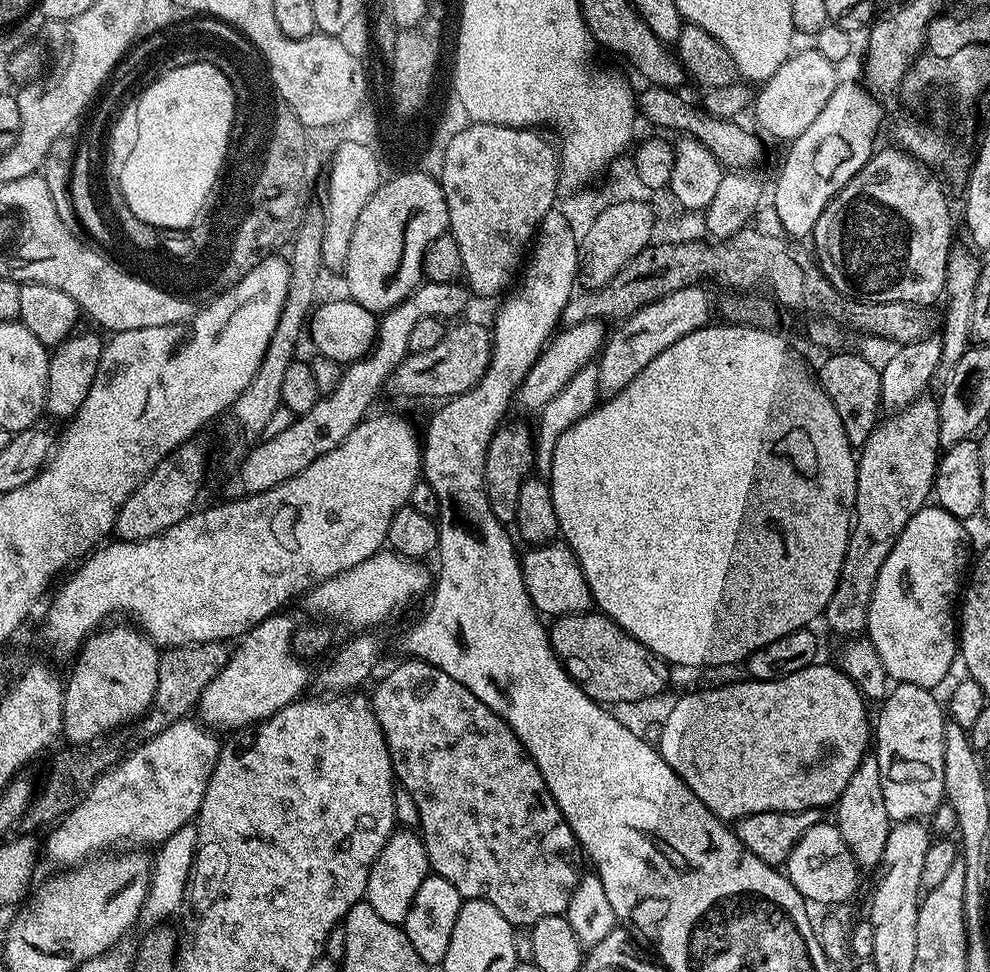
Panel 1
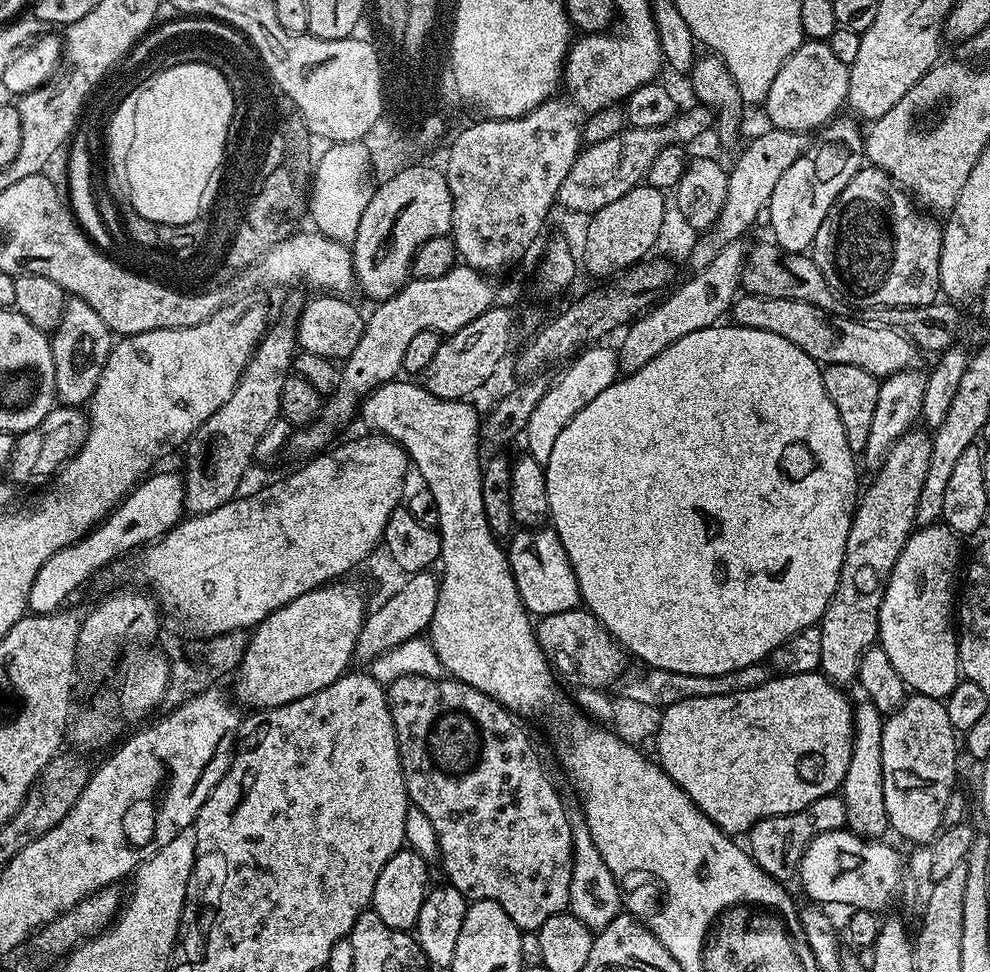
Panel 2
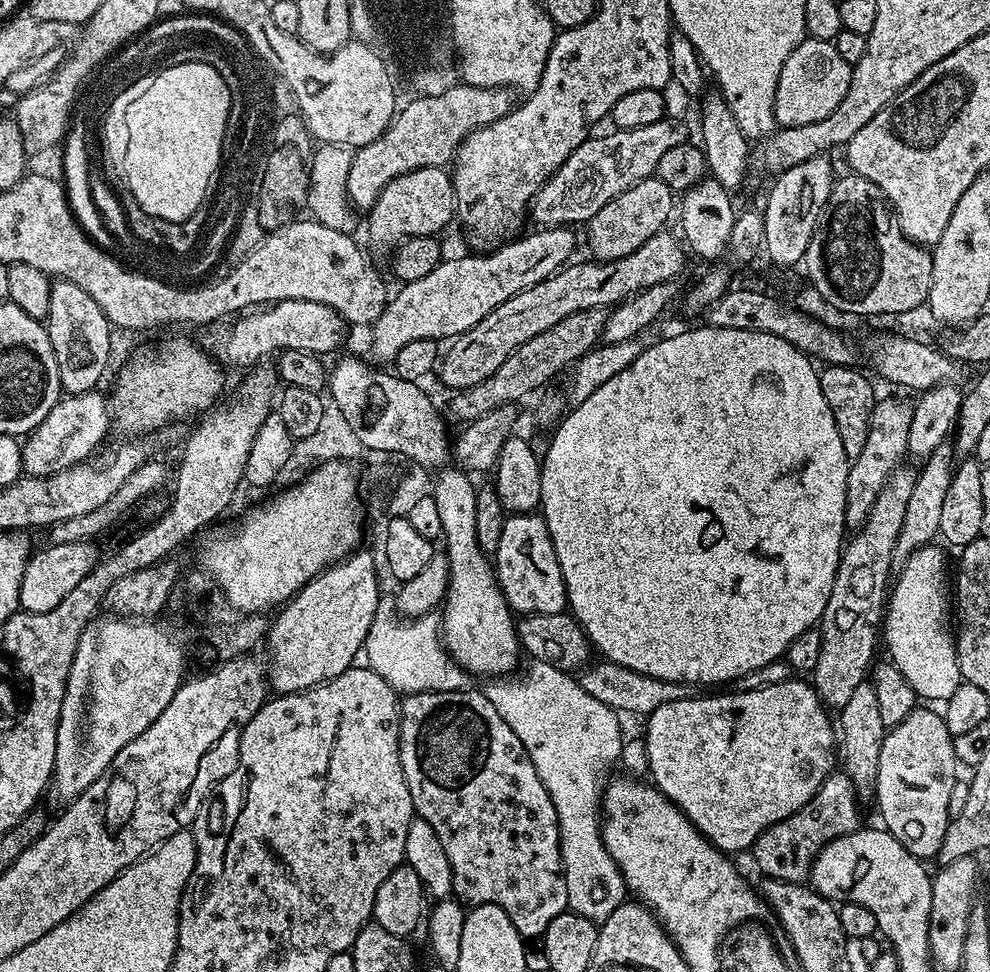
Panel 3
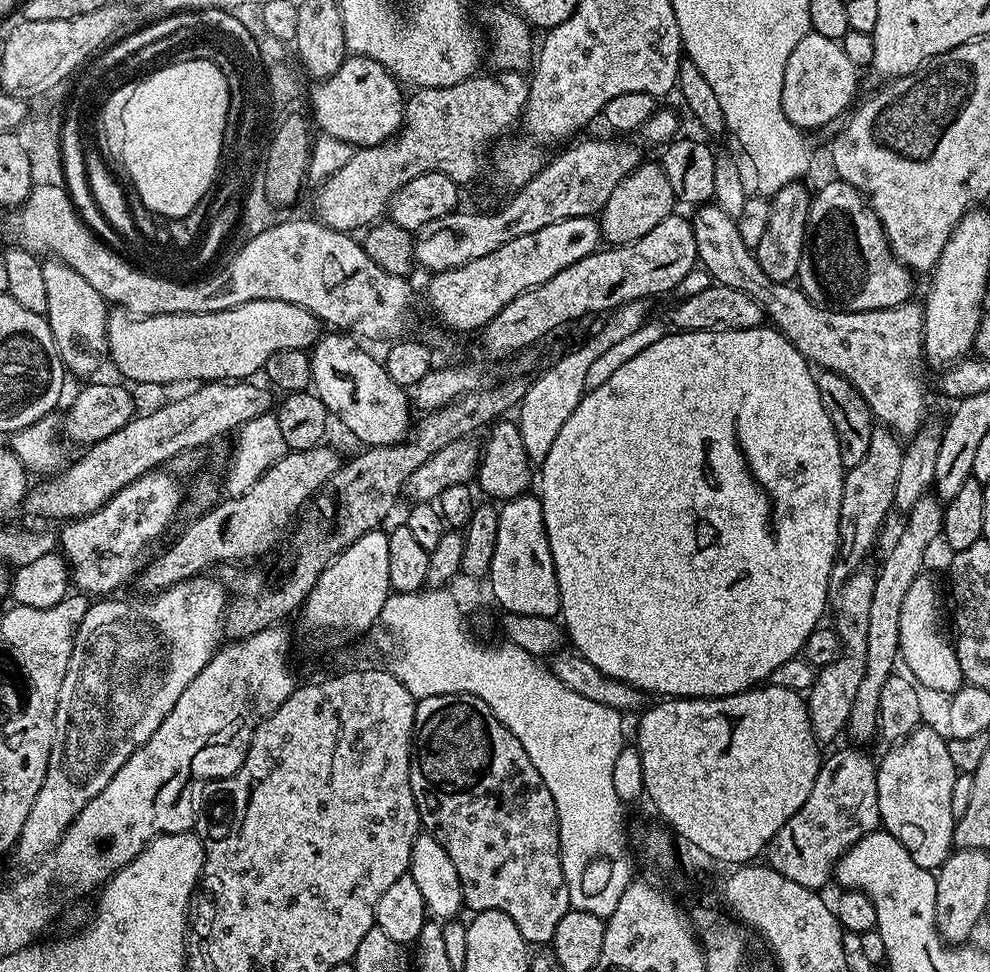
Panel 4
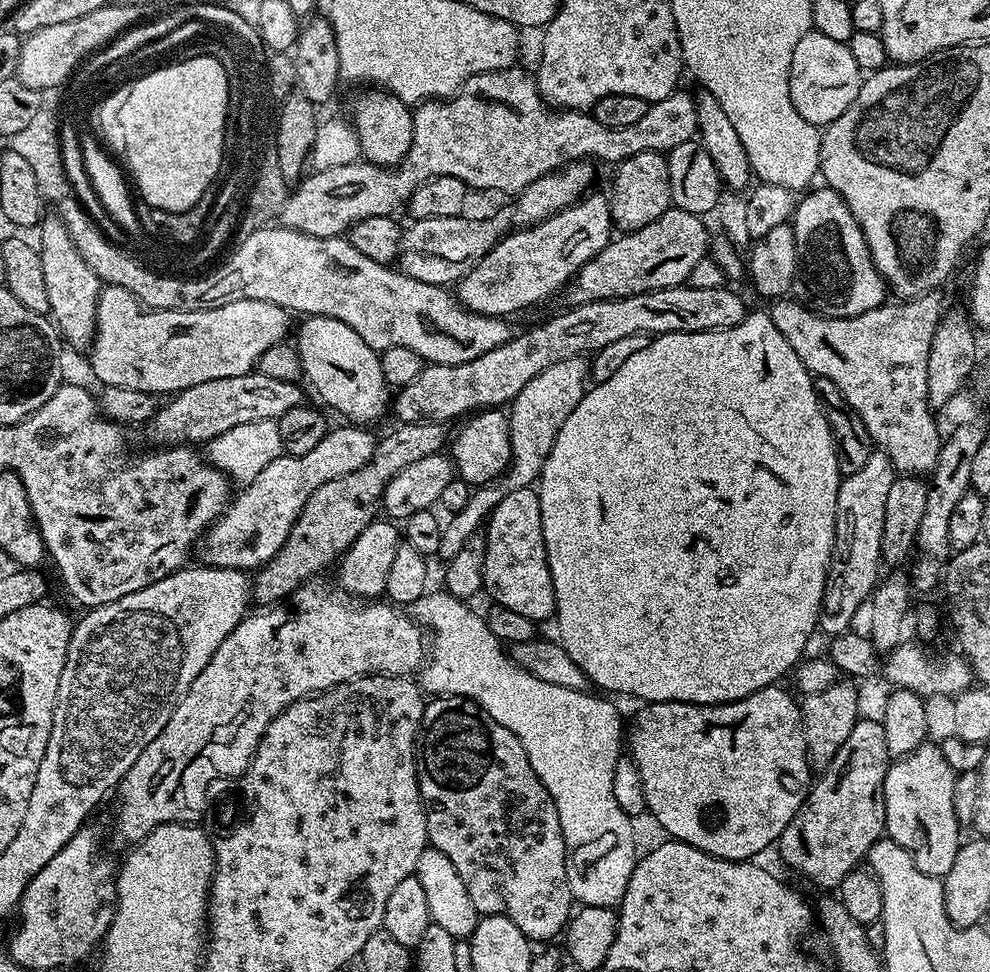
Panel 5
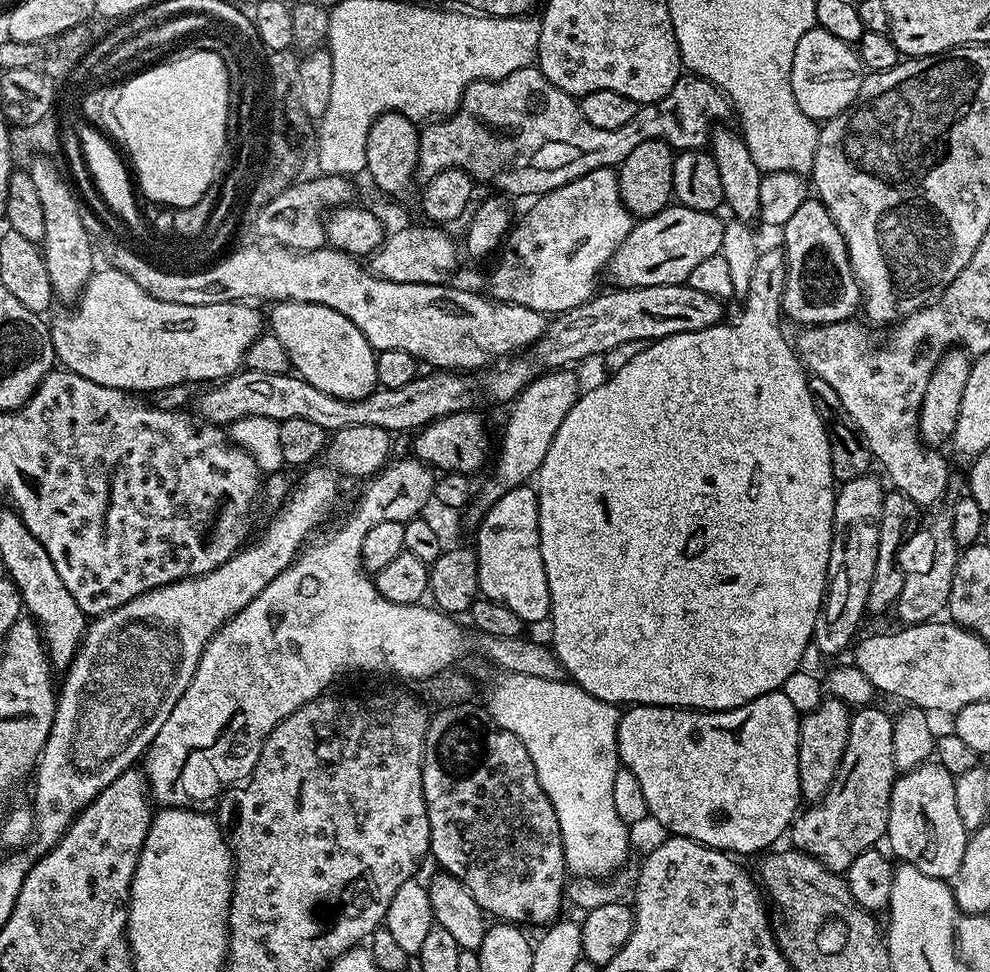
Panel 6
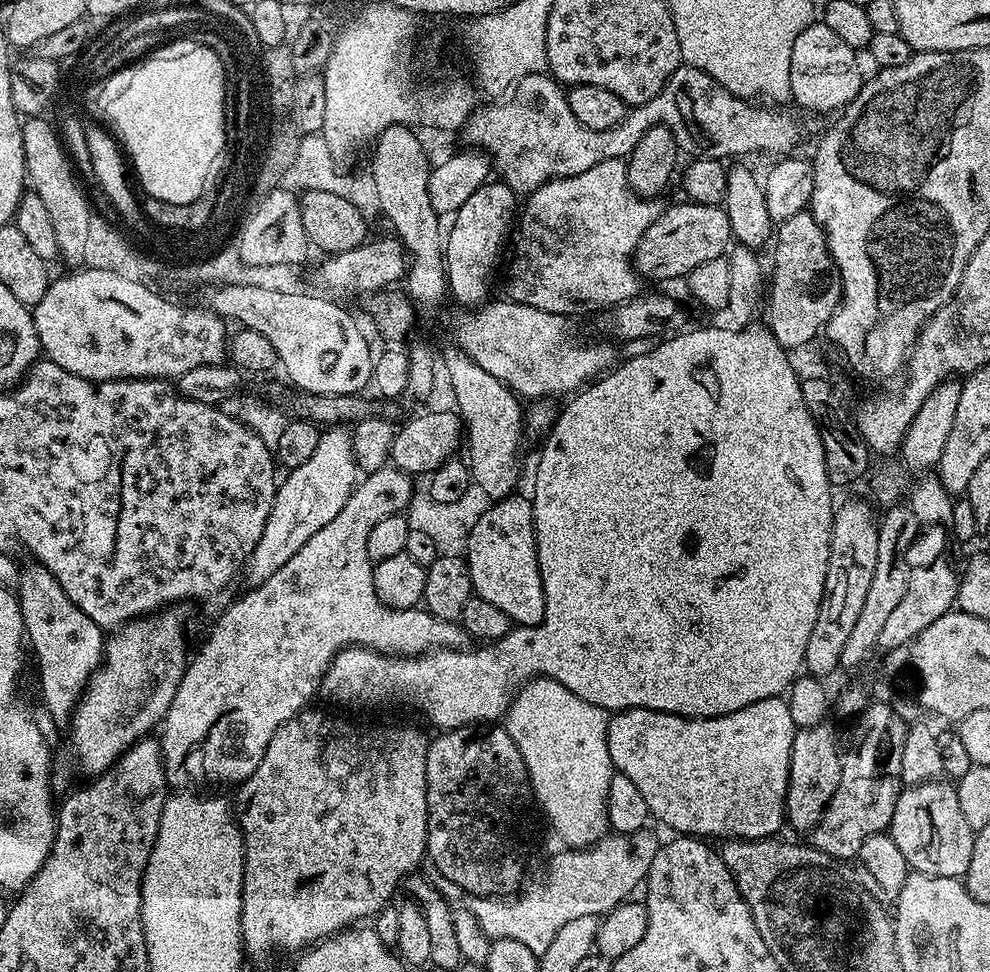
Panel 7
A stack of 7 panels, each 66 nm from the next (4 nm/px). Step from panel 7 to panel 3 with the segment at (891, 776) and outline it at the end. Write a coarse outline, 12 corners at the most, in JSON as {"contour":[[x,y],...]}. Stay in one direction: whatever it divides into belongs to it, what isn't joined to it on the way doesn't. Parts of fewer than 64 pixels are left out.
{"contour":[[833,770],[806,806],[752,844],[761,877],[791,884],[861,827],[861,801]]}

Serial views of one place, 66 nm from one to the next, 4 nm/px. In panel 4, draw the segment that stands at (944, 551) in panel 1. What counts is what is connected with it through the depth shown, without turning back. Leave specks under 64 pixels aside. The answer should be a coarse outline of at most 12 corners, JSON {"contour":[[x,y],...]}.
{"contour":[[914,578],[898,622],[899,659],[921,688],[965,683],[940,625],[940,588]]}

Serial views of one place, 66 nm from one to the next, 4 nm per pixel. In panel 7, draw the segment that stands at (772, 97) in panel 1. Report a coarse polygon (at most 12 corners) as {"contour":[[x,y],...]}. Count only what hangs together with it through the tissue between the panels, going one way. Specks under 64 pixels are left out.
{"contour":[[813,22],[790,53],[792,100],[839,113],[860,92],[857,49]]}

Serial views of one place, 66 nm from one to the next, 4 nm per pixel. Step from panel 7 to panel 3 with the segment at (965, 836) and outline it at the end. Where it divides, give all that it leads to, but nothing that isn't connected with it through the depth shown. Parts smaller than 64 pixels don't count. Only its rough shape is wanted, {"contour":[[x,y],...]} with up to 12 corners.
{"contour":[[932,706],[887,729],[874,804],[912,856],[939,857],[958,779]]}

